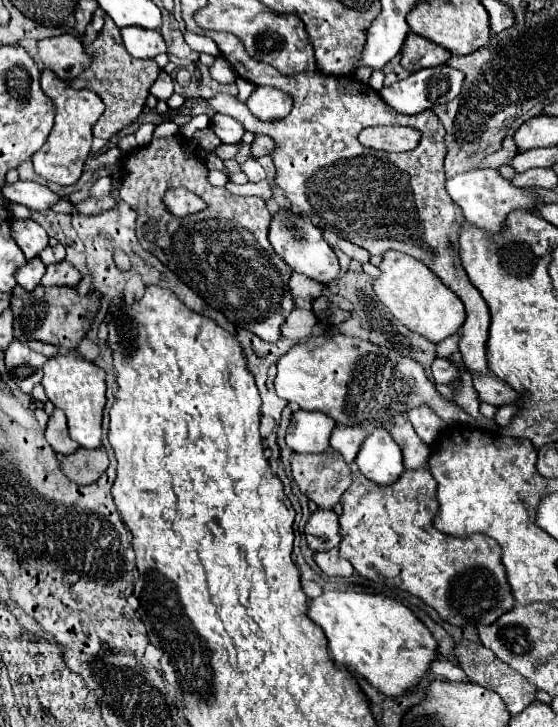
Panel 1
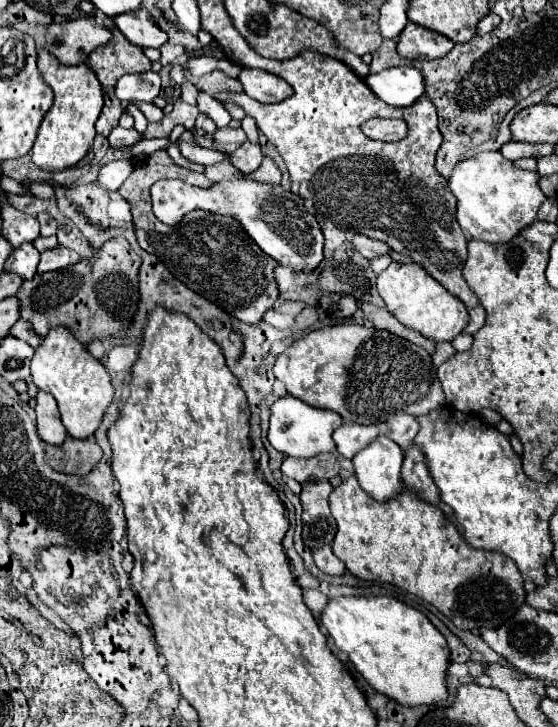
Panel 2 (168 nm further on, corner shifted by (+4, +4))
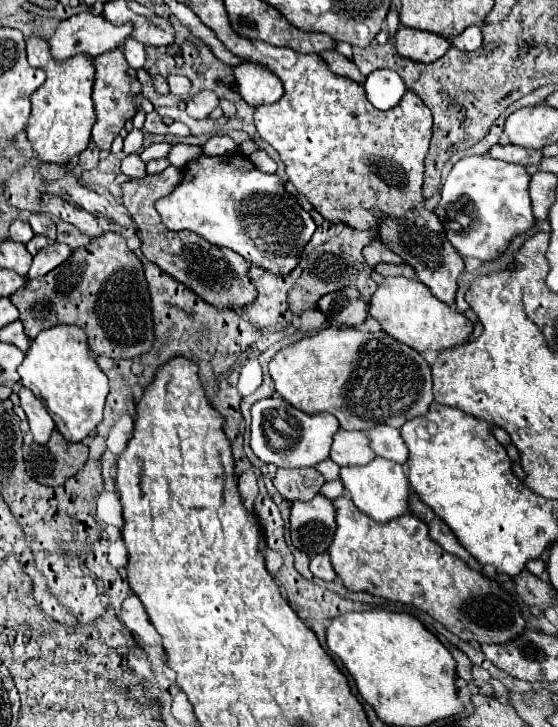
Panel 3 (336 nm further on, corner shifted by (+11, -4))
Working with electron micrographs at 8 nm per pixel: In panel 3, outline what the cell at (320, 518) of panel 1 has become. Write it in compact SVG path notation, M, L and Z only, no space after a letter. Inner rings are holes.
M318 494L310 502L294 502L290 512L290 538L292 544L316 556L328 550L336 532L336 510L330 498Z

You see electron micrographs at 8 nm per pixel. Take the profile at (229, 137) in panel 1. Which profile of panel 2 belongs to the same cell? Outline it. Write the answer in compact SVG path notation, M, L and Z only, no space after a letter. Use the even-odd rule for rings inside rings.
M199 92L199 98L197 98L197 100L199 100L197 108L199 108L203 114L207 114L207 116L217 124L217 128L227 128L227 126L229 126L231 116L229 116L229 112L223 108L221 102L213 100L209 94L203 94L203 92Z

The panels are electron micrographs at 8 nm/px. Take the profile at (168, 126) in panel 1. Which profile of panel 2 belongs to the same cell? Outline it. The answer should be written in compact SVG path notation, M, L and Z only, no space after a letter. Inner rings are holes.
M117 126L111 134L109 134L109 144L113 148L125 148L125 146L135 146L139 144L141 140L145 140L145 136L141 132L137 132L135 128L131 130L125 130L121 126Z

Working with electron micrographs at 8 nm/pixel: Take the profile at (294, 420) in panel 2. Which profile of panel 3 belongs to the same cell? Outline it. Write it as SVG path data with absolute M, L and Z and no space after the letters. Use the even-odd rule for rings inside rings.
M270 396L258 400L252 410L250 424L250 448L258 460L266 464L276 464L280 468L312 468L326 460L330 454L332 436L336 434L338 420L332 414L304 414L280 396Z

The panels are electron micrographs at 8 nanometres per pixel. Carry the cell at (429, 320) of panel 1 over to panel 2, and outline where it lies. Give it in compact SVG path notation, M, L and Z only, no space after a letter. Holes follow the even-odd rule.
M391 262L387 270L377 276L379 296L385 300L387 310L407 328L421 332L435 342L451 342L467 326L469 314L465 304L447 292L433 276L429 276L419 264Z

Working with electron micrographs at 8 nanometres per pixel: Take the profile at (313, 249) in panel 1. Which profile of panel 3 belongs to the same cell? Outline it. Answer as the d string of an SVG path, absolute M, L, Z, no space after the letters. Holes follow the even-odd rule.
M242 152L222 156L198 156L182 168L182 182L172 194L156 202L162 222L170 230L192 230L216 246L240 254L276 276L294 270L300 254L312 238L316 224L300 206L294 194L288 194L278 174L264 174Z

